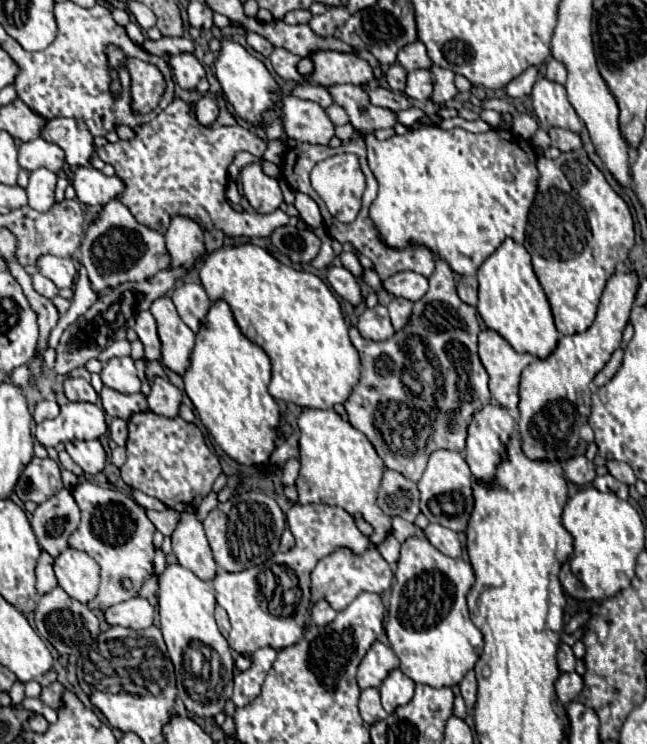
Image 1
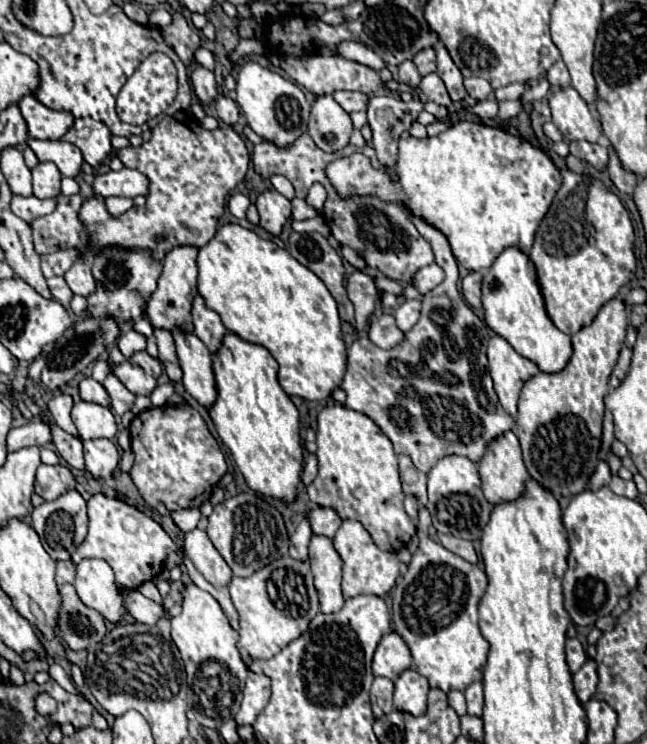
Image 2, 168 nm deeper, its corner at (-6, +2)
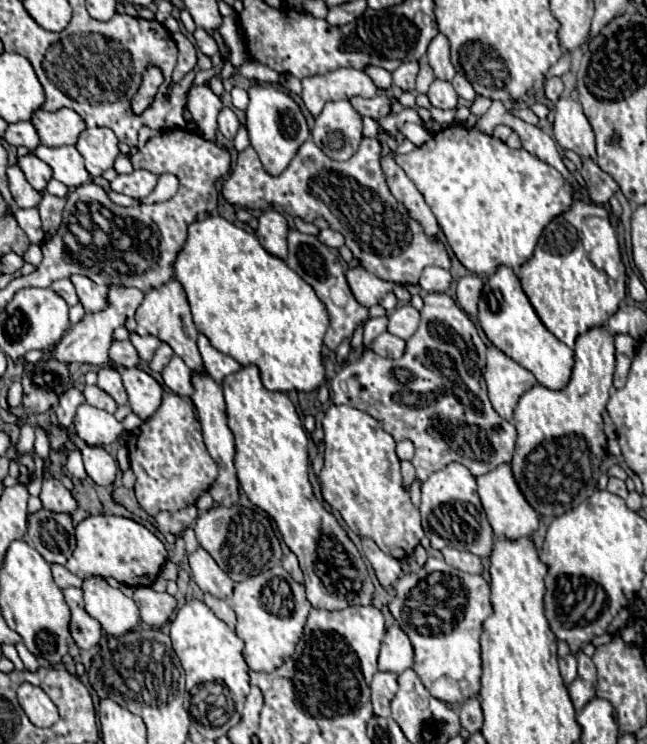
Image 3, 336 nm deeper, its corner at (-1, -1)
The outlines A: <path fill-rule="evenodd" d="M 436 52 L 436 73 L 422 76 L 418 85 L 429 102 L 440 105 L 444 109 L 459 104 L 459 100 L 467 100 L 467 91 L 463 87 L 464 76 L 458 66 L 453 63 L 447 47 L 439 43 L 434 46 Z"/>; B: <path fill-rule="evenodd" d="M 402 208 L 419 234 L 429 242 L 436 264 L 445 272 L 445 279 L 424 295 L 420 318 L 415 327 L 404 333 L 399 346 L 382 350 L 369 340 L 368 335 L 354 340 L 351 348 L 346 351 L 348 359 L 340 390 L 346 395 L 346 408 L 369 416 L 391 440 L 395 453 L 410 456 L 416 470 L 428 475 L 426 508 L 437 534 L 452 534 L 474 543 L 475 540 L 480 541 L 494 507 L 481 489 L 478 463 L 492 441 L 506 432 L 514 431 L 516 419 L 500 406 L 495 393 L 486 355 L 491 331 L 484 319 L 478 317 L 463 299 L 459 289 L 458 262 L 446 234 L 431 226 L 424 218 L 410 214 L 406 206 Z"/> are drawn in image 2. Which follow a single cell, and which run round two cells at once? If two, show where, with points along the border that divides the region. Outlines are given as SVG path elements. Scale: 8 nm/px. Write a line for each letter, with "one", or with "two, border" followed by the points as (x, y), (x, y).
A: two, border (436, 72), (446, 88), (455, 104)
B: two, border (477, 463), (462, 455), (444, 455), (430, 468), (428, 474)

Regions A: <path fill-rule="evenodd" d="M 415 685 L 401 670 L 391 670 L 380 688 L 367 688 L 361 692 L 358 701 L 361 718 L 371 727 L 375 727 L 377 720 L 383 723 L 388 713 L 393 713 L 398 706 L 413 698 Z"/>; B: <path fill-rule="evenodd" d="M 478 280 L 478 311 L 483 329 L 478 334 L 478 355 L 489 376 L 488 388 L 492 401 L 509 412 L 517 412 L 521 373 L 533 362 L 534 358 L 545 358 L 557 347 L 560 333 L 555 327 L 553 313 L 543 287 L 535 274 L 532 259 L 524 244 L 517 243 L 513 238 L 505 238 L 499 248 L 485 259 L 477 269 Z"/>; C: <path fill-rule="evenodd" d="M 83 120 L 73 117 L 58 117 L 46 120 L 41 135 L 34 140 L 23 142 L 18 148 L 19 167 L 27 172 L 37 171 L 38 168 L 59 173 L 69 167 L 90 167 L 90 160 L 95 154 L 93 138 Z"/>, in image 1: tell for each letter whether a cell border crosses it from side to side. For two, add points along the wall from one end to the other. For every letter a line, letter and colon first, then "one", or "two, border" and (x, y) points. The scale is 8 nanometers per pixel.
A: two, border (378, 688), (380, 704), (387, 713)
B: two, border (483, 328), (489, 327), (494, 329), (519, 352), (527, 352), (536, 356)
C: two, border (40, 137), (54, 143), (62, 151), (66, 165)

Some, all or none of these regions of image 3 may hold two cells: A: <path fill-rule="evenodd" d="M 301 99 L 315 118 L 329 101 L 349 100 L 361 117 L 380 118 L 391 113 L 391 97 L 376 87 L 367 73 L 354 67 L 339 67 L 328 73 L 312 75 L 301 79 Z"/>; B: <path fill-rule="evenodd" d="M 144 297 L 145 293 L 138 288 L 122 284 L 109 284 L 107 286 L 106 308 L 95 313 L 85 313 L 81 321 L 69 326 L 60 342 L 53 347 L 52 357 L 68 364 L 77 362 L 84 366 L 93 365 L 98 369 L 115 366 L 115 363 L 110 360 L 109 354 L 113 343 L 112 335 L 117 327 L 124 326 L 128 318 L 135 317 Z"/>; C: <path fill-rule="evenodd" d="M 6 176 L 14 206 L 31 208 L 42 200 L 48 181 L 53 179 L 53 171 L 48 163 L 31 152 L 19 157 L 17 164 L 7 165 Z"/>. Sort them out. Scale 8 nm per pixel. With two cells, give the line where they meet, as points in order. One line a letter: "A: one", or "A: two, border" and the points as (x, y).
A: two, border (380, 92), (369, 97), (353, 96), (349, 100)
B: one
C: two, border (17, 163), (25, 179), (42, 193)

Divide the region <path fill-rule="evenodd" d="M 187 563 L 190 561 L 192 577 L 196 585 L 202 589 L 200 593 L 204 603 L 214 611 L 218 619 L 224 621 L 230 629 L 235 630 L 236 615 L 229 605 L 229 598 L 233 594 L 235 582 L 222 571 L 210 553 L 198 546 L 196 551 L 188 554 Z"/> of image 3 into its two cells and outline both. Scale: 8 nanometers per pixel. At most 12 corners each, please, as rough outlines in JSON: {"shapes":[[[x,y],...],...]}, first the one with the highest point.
{"shapes":[[[198,546],[188,554],[192,577],[218,599],[231,598],[235,582],[210,553]],[[201,595],[218,619],[235,630],[236,615],[227,600]]]}

